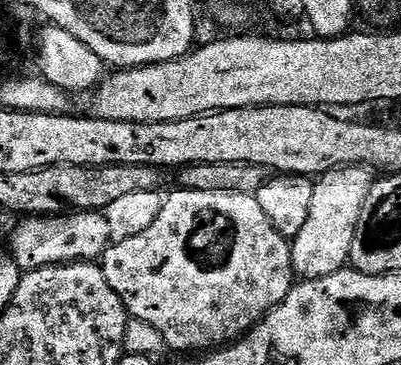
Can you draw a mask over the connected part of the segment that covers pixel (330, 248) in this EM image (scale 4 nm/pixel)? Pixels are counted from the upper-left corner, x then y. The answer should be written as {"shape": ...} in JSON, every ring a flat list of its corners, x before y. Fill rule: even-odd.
{"shape":[[342,166,339,170,329,170,315,181,312,212,308,212,308,221,290,247,294,273,299,279,323,278,347,269,358,221,375,180,371,167]]}

